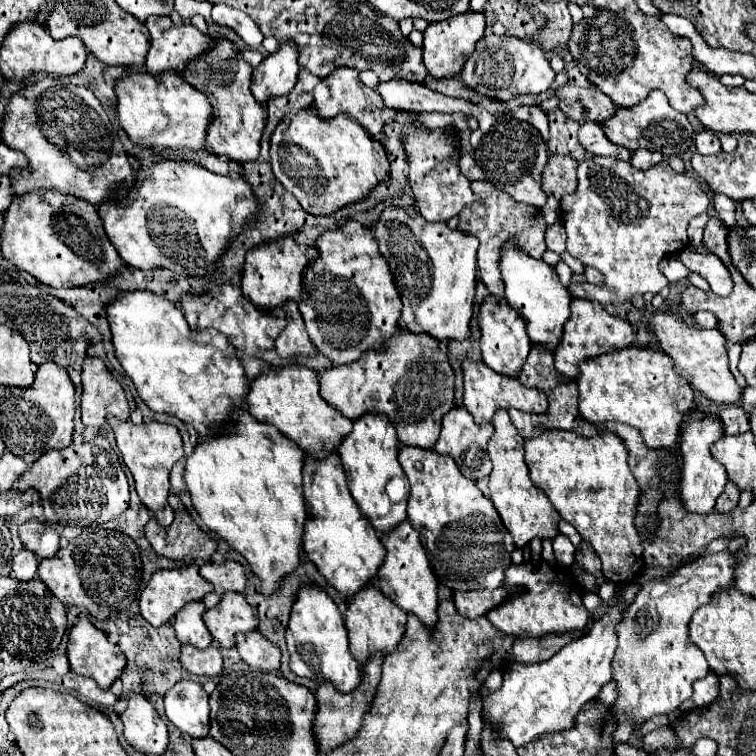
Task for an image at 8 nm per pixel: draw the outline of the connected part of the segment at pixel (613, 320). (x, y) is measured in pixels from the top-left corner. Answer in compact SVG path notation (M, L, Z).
M573 298L571 300L571 316L563 326L561 342L555 348L555 368L569 378L579 376L579 362L585 358L593 358L611 350L619 350L631 346L635 342L635 330L627 320L611 316L601 302L589 298Z

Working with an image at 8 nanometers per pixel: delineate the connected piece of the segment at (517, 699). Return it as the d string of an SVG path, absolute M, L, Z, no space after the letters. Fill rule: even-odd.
M611 606L611 610L603 614L583 638L569 642L545 662L509 664L503 674L501 690L489 694L481 688L483 714L491 718L489 722L501 726L501 734L509 738L515 748L533 742L545 732L561 732L569 728L579 710L593 700L607 682L611 682L611 660L617 648L615 624L621 620L621 612L621 608Z

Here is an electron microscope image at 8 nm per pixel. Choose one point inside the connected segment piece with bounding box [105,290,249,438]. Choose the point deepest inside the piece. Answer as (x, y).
(192, 375)

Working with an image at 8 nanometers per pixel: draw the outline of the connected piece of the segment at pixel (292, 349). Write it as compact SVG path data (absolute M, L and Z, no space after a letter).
M295 300L283 302L283 310L287 314L287 326L275 340L277 354L281 358L287 358L287 356L299 354L299 352L305 352L311 356L315 352L315 346L305 330L305 322L301 318L301 312L297 310L297 302Z

